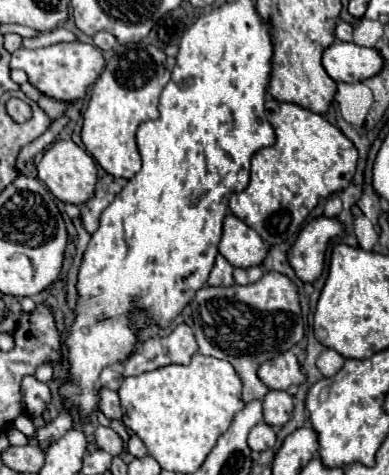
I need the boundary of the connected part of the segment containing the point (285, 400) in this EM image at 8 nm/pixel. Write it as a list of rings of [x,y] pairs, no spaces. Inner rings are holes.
[[[268,391],[266,397],[262,399],[262,409],[264,409],[264,421],[270,427],[282,427],[292,417],[294,409],[292,395],[288,395],[286,391]]]

